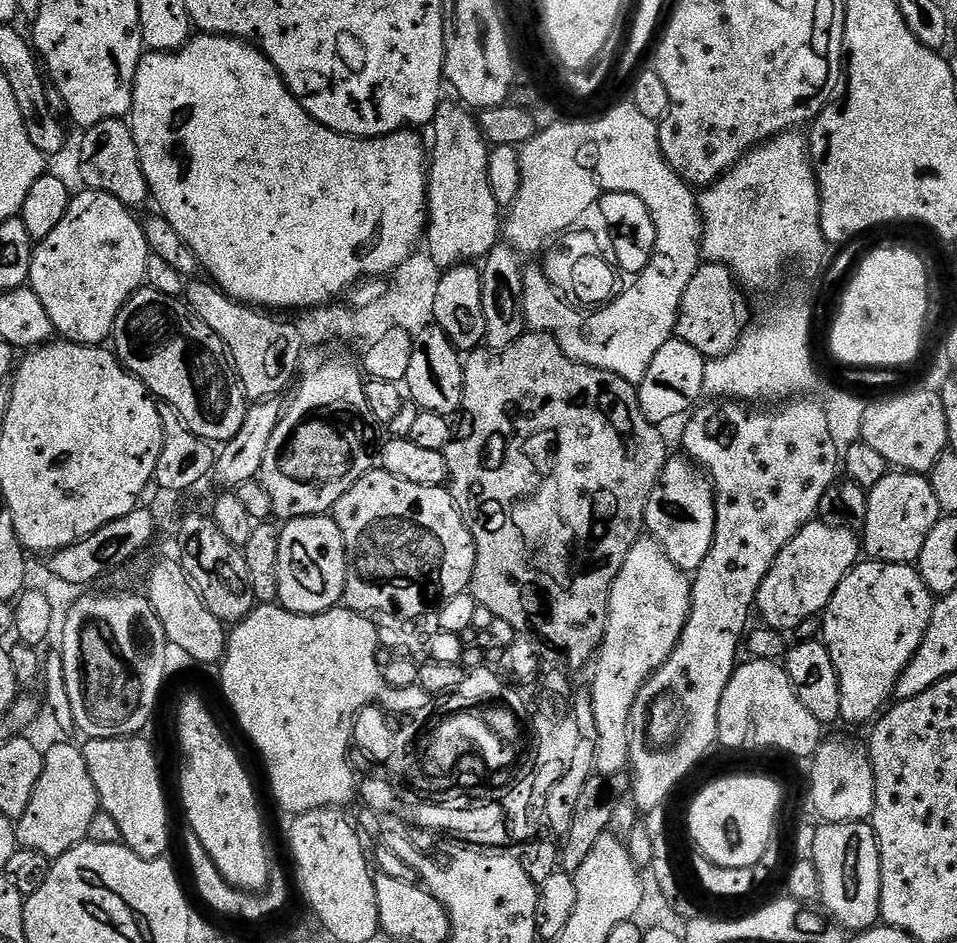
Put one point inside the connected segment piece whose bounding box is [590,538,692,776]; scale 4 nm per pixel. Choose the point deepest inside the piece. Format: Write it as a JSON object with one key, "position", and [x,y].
{"position":[651,599]}

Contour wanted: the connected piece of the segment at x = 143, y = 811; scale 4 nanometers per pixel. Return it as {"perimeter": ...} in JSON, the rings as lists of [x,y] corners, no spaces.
{"perimeter":[[[137,734],[122,738],[85,739],[82,751],[102,811],[118,822],[123,844],[138,858],[163,860],[169,855],[172,832],[168,829],[168,804],[164,801],[164,784],[160,781],[160,764],[149,741]]]}

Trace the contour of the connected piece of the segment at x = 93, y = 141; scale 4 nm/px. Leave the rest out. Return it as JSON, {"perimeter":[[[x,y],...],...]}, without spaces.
{"perimeter":[[[124,120],[98,122],[81,136],[84,137],[80,140],[80,176],[84,179],[85,189],[105,192],[129,206],[149,203],[150,193],[142,174],[138,146],[131,127]]]}

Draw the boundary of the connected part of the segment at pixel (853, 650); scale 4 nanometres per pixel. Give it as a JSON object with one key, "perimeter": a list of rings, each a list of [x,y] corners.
{"perimeter":[[[860,562],[841,582],[822,613],[822,642],[828,648],[830,658],[834,662],[834,670],[840,679],[840,720],[843,723],[871,725],[889,707],[902,670],[906,670],[910,658],[914,658],[930,626],[933,607],[932,591],[926,586],[919,571],[910,564]]]}

